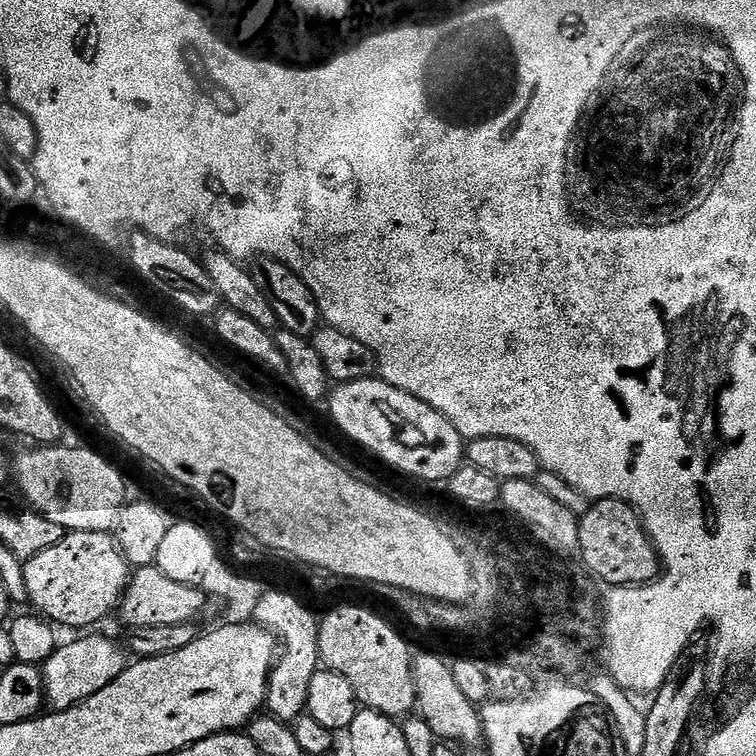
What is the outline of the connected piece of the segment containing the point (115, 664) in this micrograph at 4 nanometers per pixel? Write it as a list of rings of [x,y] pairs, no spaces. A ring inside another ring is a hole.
[[[84,634],[81,640],[72,640],[69,644],[61,643],[54,654],[50,654],[50,658],[44,661],[42,671],[44,673],[44,695],[46,704],[49,709],[61,712],[67,708],[72,708],[75,704],[81,704],[86,698],[90,698],[94,694],[98,694],[98,690],[102,690],[106,686],[110,686],[110,682],[114,682],[114,678],[118,678],[118,674],[122,674],[124,669],[130,663],[130,656],[123,647],[120,648],[108,636],[88,636],[92,634]]]

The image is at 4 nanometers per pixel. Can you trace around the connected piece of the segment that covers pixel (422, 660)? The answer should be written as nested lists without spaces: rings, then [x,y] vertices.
[[[424,652],[412,657],[412,677],[416,691],[415,711],[430,726],[437,741],[451,742],[453,745],[468,744],[476,746],[484,740],[484,722],[482,712],[477,705],[462,694],[458,682],[454,679],[454,670],[451,663],[432,652]]]

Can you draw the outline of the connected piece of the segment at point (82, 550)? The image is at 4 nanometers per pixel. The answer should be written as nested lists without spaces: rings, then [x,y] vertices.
[[[68,532],[57,544],[50,546],[50,550],[42,550],[42,554],[38,554],[34,558],[30,558],[24,565],[24,573],[26,574],[26,590],[28,591],[28,599],[31,607],[39,615],[52,621],[53,625],[61,626],[65,624],[68,628],[84,628],[80,630],[88,630],[91,624],[96,624],[99,620],[104,620],[108,615],[115,613],[120,607],[120,600],[124,596],[124,592],[128,589],[128,581],[130,579],[130,565],[128,560],[124,556],[123,552],[120,551],[119,544],[116,543],[115,535],[109,534],[108,532]]]

